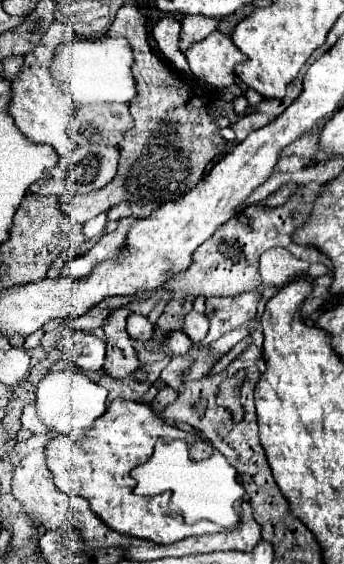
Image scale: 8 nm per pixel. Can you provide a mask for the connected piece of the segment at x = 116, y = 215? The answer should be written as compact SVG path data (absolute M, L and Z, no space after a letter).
M116 205L116 207L112 207L110 211L108 211L108 219L110 221L120 221L120 219L124 219L124 217L134 217L134 207L132 205Z

